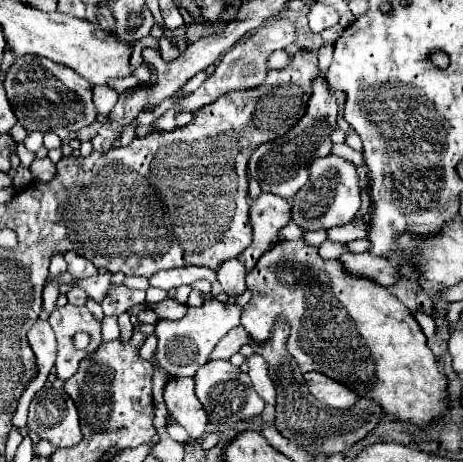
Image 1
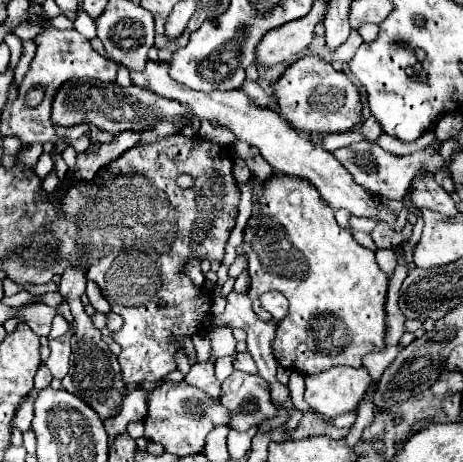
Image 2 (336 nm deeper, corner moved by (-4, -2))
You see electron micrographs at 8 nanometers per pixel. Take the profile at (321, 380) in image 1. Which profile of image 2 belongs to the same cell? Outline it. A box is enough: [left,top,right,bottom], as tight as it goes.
[305,368,371,416]

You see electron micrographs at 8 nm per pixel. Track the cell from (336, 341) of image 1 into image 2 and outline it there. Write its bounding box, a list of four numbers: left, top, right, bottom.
[243,174,389,374]

